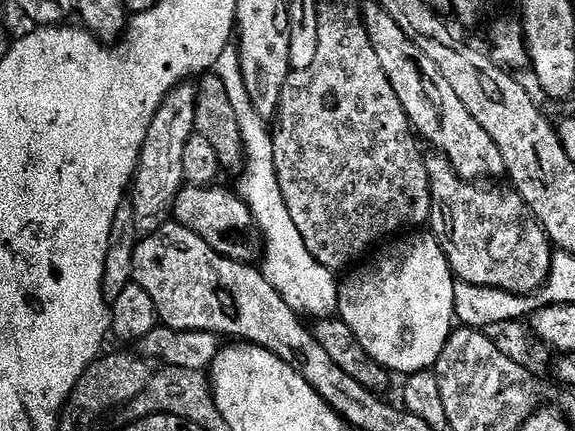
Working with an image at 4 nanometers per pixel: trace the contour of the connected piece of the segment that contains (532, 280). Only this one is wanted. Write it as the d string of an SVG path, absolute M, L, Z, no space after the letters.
M433 152L426 157L425 167L429 177L429 191L433 197L433 211L429 213L431 233L443 248L449 266L460 281L509 293L532 295L545 284L552 270L555 253L549 236L531 212L529 205L516 190L497 186L501 184L478 184L467 182L455 172L452 164L442 154Z

